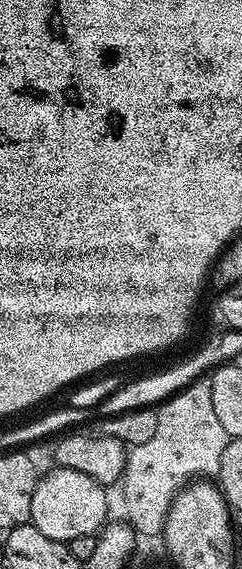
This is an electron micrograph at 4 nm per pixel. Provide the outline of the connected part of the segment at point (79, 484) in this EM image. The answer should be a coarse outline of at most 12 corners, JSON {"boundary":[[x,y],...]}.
{"boundary":[[55,467],[32,494],[30,523],[53,540],[95,535],[106,492]]}

